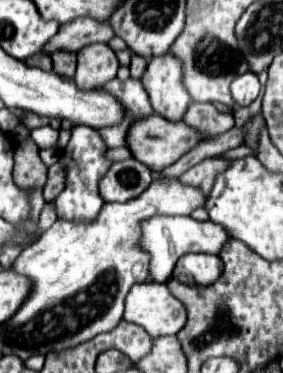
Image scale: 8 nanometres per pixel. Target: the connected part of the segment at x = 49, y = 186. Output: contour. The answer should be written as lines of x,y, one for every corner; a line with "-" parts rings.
62,164
50,166
48,168
48,182
46,182
46,186
43,188
44,200
48,202
50,198
56,198
60,194
60,190
62,190
64,182
66,182
66,173

